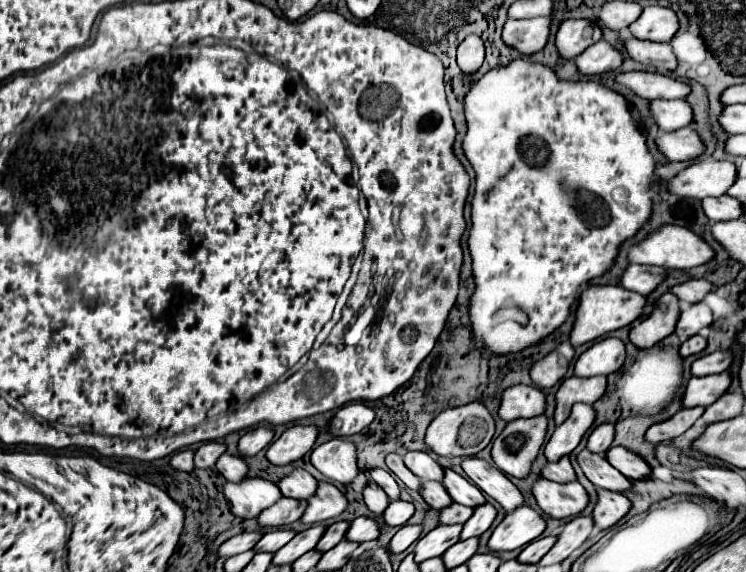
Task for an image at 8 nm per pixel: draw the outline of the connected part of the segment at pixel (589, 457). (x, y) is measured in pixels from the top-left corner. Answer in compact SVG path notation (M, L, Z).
M584 449L578 453L578 463L580 463L584 475L596 487L602 487L608 491L620 491L620 493L628 491L628 487L632 487L632 481L628 477L624 477L620 471L616 471L604 455Z

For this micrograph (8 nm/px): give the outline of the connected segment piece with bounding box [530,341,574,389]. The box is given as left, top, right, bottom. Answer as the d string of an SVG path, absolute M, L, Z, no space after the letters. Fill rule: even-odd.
M568 341L558 345L556 351L552 351L542 361L534 363L534 367L530 369L530 377L534 385L538 385L540 389L554 387L566 375L572 359L574 359L574 347Z

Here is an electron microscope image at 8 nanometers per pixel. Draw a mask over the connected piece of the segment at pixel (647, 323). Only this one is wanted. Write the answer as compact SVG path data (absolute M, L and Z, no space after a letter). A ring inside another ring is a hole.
M666 293L658 299L656 309L652 311L650 317L638 319L634 323L634 329L630 331L630 341L638 349L654 347L658 341L674 333L678 317L680 317L680 303L676 295Z

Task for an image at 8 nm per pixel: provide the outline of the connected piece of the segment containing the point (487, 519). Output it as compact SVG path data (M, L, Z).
M484 503L474 509L474 515L464 523L460 539L470 539L470 537L480 537L494 521L496 509L490 503Z

